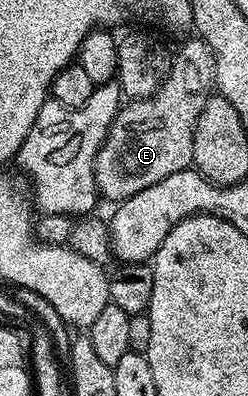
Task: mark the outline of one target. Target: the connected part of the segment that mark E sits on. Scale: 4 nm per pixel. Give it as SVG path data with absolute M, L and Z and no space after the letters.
M202 39L195 40L175 50L172 69L153 97L129 100L114 119L96 156L96 187L101 198L109 197L112 203L125 201L130 195L166 179L166 175L174 175L174 171L182 171L192 165L194 127L202 107L206 107L208 98L213 96L216 79L210 47Z

